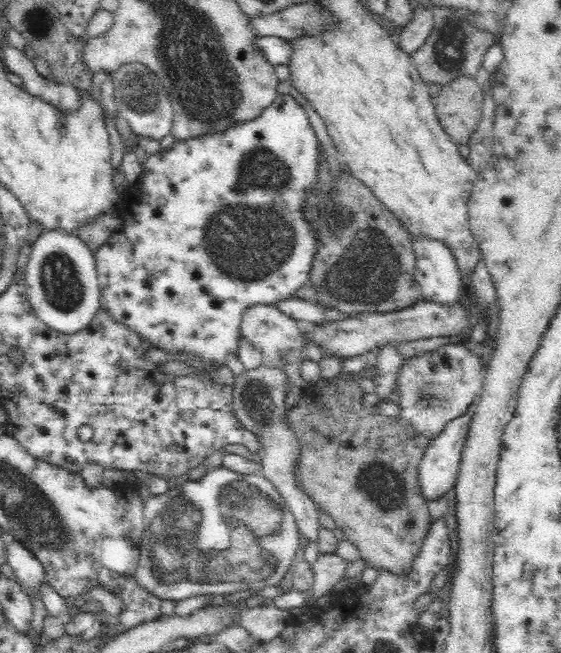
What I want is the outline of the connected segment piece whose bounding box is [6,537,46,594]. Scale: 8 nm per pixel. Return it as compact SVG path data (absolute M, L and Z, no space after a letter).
M16 538L8 539L7 564L13 568L16 580L26 588L26 591L29 594L34 593L36 586L46 580L45 568L32 549L26 548L26 545Z

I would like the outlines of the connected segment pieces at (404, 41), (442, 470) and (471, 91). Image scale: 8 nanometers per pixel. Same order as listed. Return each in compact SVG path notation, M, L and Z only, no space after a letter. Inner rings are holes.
M428 9L416 11L413 19L400 32L399 46L412 56L426 44L432 29L432 13Z
M482 393L474 400L473 404L468 410L462 412L460 416L452 418L450 422L446 423L444 428L435 436L430 443L430 446L425 450L421 465L421 489L422 492L430 500L444 494L444 492L453 491L455 484L458 480L460 472L460 465L462 462L462 455L466 441L468 440L471 422L474 418L475 408L480 404Z
M458 75L441 86L434 97L445 131L459 143L469 143L483 115L485 89L475 77Z

